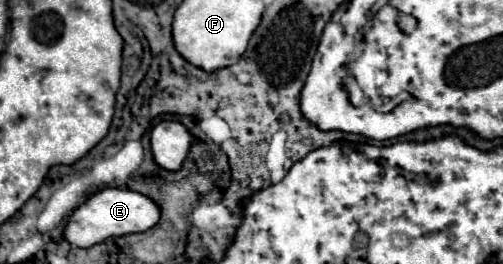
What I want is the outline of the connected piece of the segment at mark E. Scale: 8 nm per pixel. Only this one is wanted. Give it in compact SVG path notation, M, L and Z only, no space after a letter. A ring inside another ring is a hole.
M105 187L97 193L93 193L83 205L79 205L67 225L65 225L65 239L73 247L93 247L109 237L121 237L129 233L141 233L157 225L159 221L159 207L153 199L149 199L143 193L131 191L131 189L117 189L117 187Z

